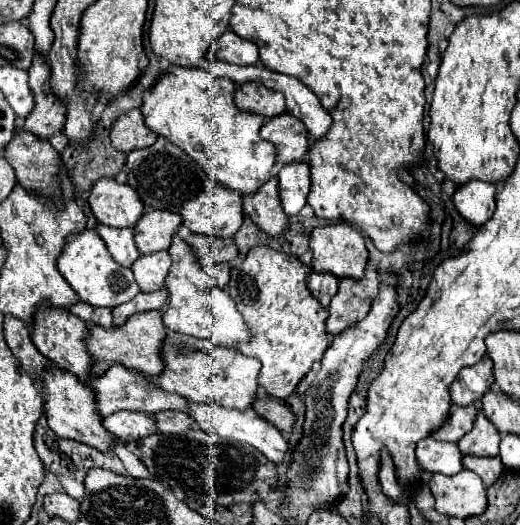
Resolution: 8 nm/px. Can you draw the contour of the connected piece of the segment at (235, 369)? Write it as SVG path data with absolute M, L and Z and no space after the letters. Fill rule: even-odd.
M167 330L163 358L167 366L161 376L153 378L153 382L163 390L179 394L191 402L215 402L225 408L247 410L257 396L257 378L261 372L261 364L259 360L243 356L237 350L219 346L211 340L197 340L193 336L183 336L179 332Z

